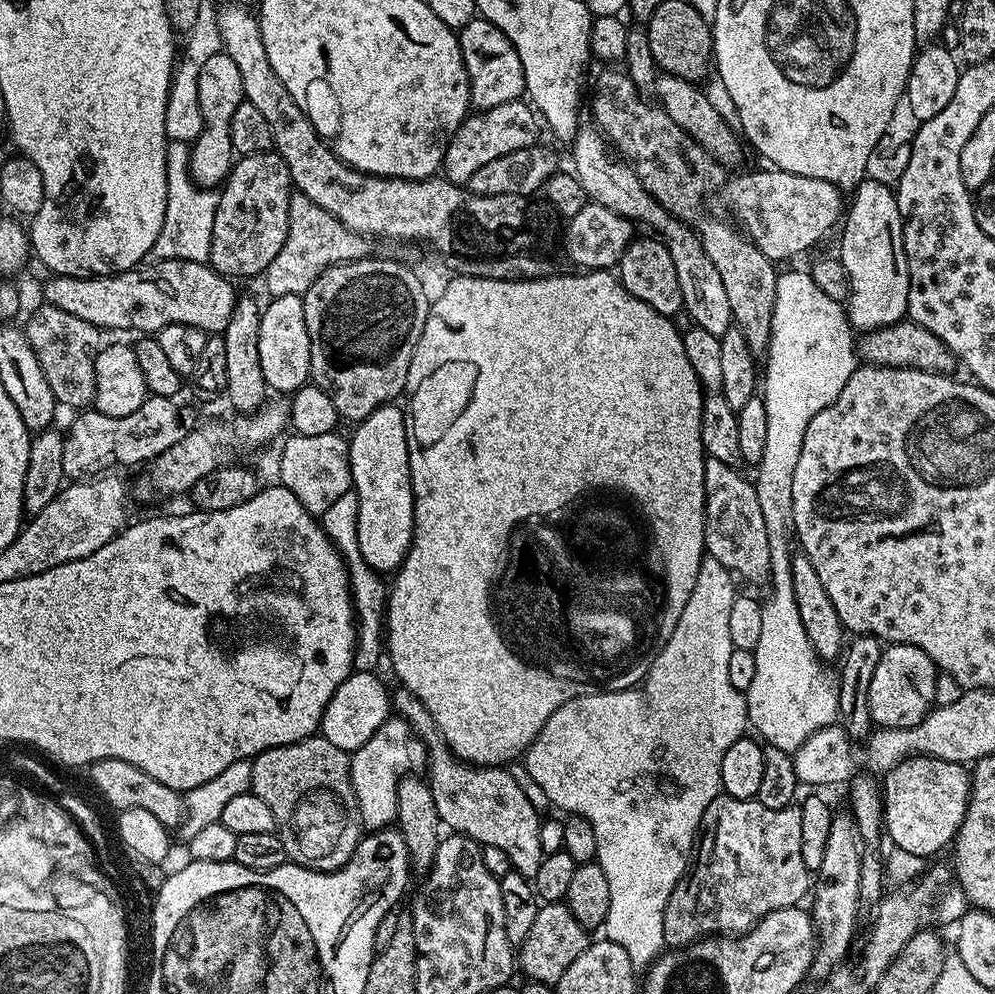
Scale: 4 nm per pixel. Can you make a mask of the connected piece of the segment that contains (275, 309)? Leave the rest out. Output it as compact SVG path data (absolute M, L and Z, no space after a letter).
M294 294L273 296L267 302L268 305L263 305L258 326L258 362L262 362L262 374L273 393L291 394L309 383L312 375L304 302Z

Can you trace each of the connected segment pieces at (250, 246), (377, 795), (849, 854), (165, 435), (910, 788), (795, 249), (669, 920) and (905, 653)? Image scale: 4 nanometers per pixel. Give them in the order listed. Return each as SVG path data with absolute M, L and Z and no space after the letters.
M274 150L255 152L249 156L240 156L232 165L228 179L219 189L220 201L217 214L214 216L213 237L207 263L221 276L256 276L268 271L270 262L274 262L278 250L282 250L282 242L286 242L286 230L290 222L290 202L294 195L294 185L290 178L290 170L286 170L286 162Z
M390 718L366 742L366 746L351 753L348 765L354 794L360 811L360 823L365 829L379 830L396 823L398 782L403 776L416 774L428 763L428 750L419 734L406 720Z
M843 810L828 821L828 837L826 850L822 858L822 866L814 874L814 887L810 892L810 915L816 926L817 942L811 975L823 978L832 972L837 964L852 948L852 935L856 932L856 914L862 910L858 894L859 875L862 874L862 845L858 826L854 822L851 811Z
M149 395L142 406L123 418L113 418L95 408L88 408L77 416L65 431L62 466L65 479L84 482L113 471L114 466L132 466L152 460L165 452L188 433L188 425L175 399Z
M908 756L898 762L882 776L882 801L884 805L883 831L893 841L895 847L909 854L931 858L935 852L949 847L962 826L962 818L968 809L968 799L972 793L972 778L969 769L933 756Z
M764 166L761 172L744 172L731 180L732 177L719 189L718 196L724 199L725 206L732 211L731 219L739 225L744 235L773 262L800 256L807 248L814 247L835 224L837 227L841 223L842 213L846 208L846 200L840 197L841 189L837 185L822 178L806 178L802 174L790 174L781 168Z
M721 794L706 806L706 814L700 819L700 831L694 845L694 855L690 861L690 867L686 878L677 884L676 889L670 894L666 902L666 910L662 914L662 934L664 943L669 949L685 948L687 944L693 944L696 940L702 940L706 936L718 936L721 934L743 934L749 932L766 914L783 908L794 908L801 903L800 899L807 897L810 892L810 873L806 862L802 862L802 810L799 806L789 806L782 810L770 810L770 806L762 806L762 802L756 799L739 800L727 794Z
M909 644L885 647L882 662L878 662L878 670L874 670L874 679L870 681L868 705L873 725L881 728L909 728L925 720L934 707L937 675L936 665L921 648Z

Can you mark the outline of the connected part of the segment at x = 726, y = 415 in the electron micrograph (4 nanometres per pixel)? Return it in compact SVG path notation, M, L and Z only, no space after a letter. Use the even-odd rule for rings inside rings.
M695 326L683 329L682 335L684 337L686 358L690 358L690 366L694 366L694 374L700 380L701 389L706 390L702 402L702 418L700 419L704 451L708 456L718 458L718 462L735 465L740 460L738 418L736 417L736 411L730 406L730 402L726 402L726 398L720 392L722 386L722 346L720 345L720 337Z

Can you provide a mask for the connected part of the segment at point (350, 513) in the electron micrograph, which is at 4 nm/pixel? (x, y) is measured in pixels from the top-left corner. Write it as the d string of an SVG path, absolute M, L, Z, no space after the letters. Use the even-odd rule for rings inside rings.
M349 491L323 512L320 516L320 525L333 544L345 559L345 568L348 569L349 587L352 590L353 611L357 621L356 653L352 659L353 669L357 672L376 672L379 669L380 656L385 655L384 619L386 616L388 588L385 580L376 569L365 564L357 542L357 494Z

